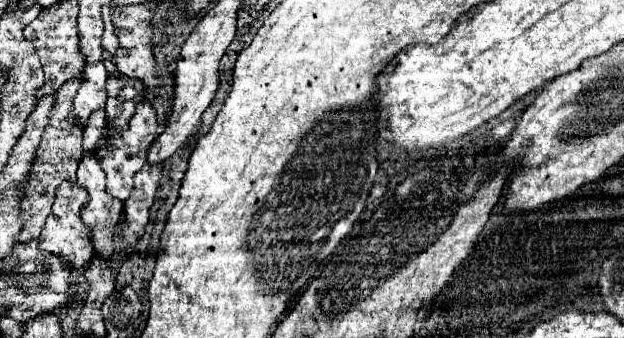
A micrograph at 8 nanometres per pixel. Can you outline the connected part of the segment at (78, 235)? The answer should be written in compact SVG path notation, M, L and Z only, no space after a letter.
M63 182L57 188L57 196L55 196L55 202L53 202L53 212L49 214L49 218L47 218L45 226L43 226L43 232L39 236L41 250L63 256L73 268L83 266L85 262L89 262L95 256L95 250L91 246L91 240L89 240L89 230L85 228L85 224L81 220L81 214L79 214L81 208L85 206L85 202L87 202L85 188L81 188L77 184Z

